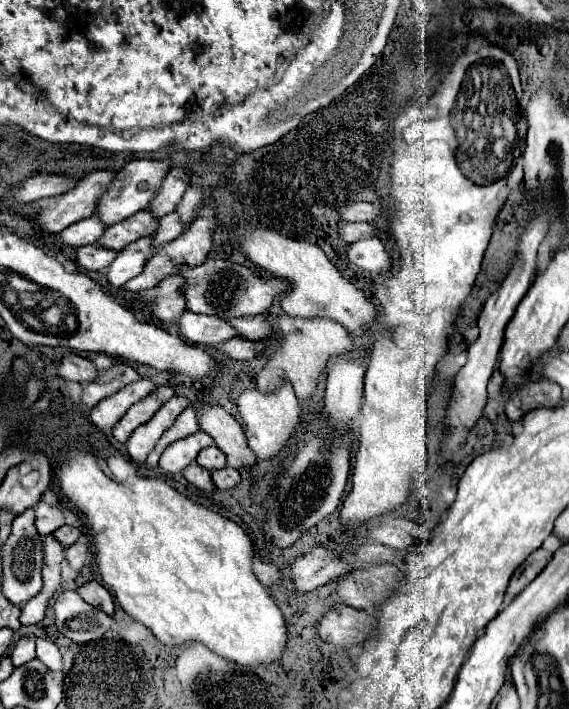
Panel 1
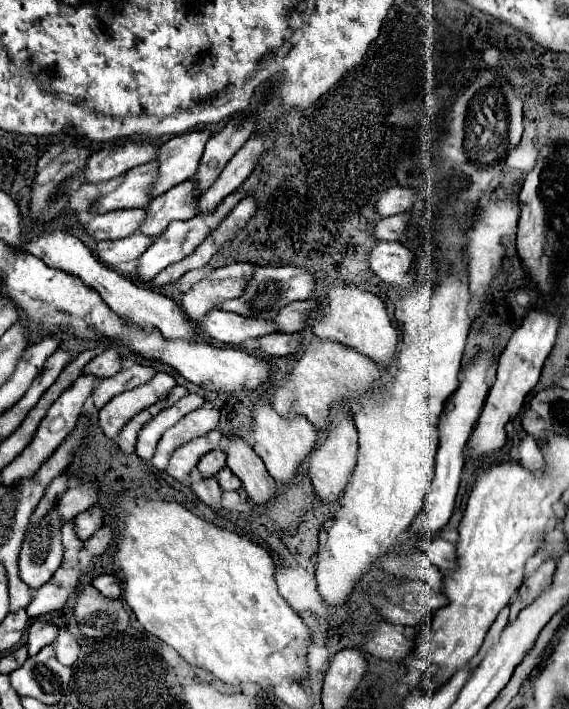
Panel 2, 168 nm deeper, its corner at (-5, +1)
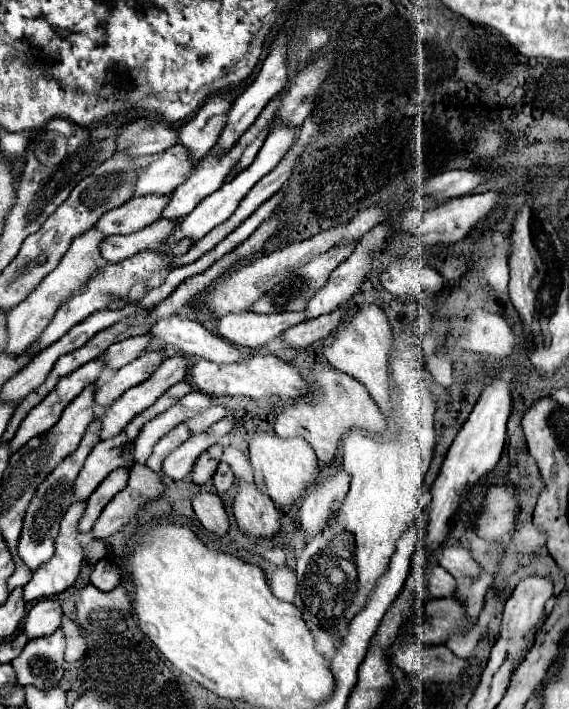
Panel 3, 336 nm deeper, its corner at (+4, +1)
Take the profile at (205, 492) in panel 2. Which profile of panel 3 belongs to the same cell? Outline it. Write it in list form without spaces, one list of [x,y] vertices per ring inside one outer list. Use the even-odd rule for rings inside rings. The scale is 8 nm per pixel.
[[[198,493],[192,497],[192,505],[194,505],[194,513],[198,517],[198,521],[202,523],[202,527],[206,531],[212,531],[216,535],[226,535],[228,531],[228,515],[224,509],[224,503],[218,495],[214,493]]]

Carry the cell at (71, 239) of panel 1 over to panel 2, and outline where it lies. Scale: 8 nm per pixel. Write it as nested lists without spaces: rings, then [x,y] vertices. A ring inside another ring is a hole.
[[[119,209],[103,215],[95,215],[85,223],[85,231],[97,241],[103,239],[123,239],[137,231],[137,225],[145,219],[143,209]]]

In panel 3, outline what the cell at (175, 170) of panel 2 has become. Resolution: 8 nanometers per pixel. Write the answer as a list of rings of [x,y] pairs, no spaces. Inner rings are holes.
[[[236,87],[208,97],[206,103],[198,109],[198,113],[186,125],[180,127],[178,143],[190,149],[194,161],[202,159],[216,145],[216,139],[224,129],[224,119],[228,117],[228,107],[232,107],[234,99],[242,91],[244,87]]]

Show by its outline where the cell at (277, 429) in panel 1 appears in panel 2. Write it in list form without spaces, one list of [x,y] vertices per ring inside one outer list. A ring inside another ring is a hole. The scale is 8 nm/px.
[[[267,403],[255,405],[251,413],[253,413],[253,449],[263,459],[269,475],[279,483],[287,483],[295,475],[299,463],[311,453],[311,449],[317,441],[315,427],[301,415],[297,415],[293,419],[281,417]]]

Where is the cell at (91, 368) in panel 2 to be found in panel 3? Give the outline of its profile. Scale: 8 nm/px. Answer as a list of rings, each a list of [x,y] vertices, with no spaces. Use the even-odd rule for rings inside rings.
[[[136,335],[136,337],[128,337],[120,343],[114,343],[112,347],[108,347],[108,351],[102,355],[102,359],[106,361],[106,365],[110,369],[118,369],[128,365],[130,361],[138,359],[152,343],[152,335]]]

